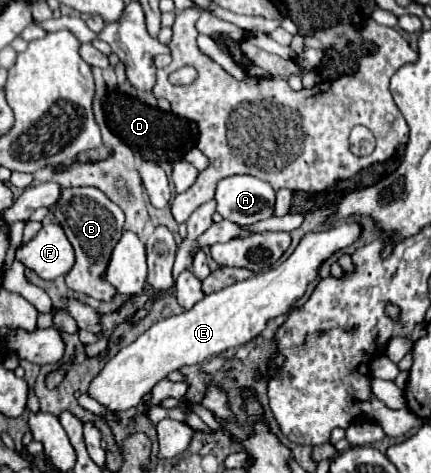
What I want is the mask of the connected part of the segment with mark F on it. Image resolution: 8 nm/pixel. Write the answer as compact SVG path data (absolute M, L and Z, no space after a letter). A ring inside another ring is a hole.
M50 223L28 245L18 247L16 259L42 279L56 279L74 267L74 249L64 229L58 223Z

